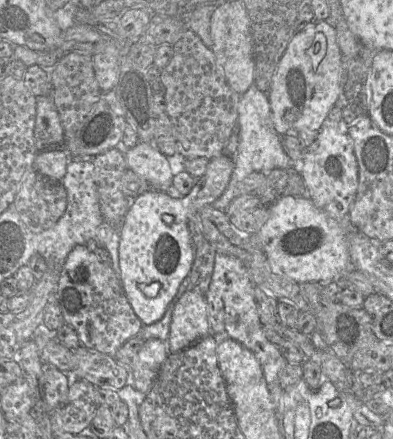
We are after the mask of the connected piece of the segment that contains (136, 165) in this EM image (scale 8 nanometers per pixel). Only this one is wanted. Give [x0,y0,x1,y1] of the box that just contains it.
[122,141,174,189]

